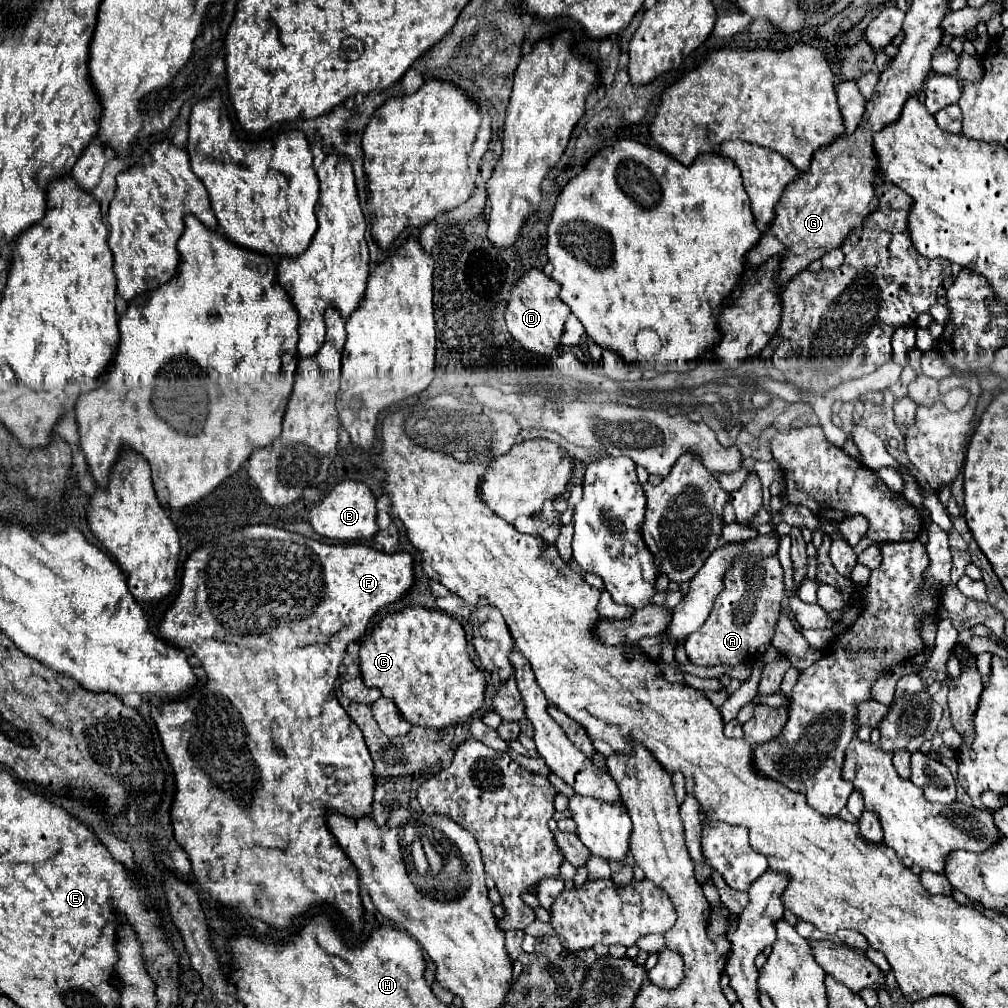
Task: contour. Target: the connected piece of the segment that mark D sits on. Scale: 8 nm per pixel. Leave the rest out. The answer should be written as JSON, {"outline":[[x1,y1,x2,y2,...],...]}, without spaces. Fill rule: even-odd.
{"outline":[[529,269,511,291,505,311,505,323,511,337,519,341,525,351,551,357,551,353,561,343,563,325,569,315,569,307,559,299,559,285,553,279,549,279,543,271]]}

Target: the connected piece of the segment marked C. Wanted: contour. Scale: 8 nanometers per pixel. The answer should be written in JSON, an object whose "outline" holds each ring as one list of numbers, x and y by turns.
{"outline":[[407,607,385,617,373,629,371,637,361,645,361,675,367,687,379,687,383,697,393,699,401,715,413,725,425,729,443,729,465,723,485,703,485,673,471,661,467,653,467,637,461,623,445,613,429,611,425,607]]}

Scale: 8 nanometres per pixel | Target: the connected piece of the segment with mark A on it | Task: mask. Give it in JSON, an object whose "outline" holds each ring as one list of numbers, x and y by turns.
{"outline":[[777,555,773,557,741,557,725,573,725,589,703,627,689,635,685,651,695,665,739,665,755,659,759,647,769,645,781,615,783,571]]}

